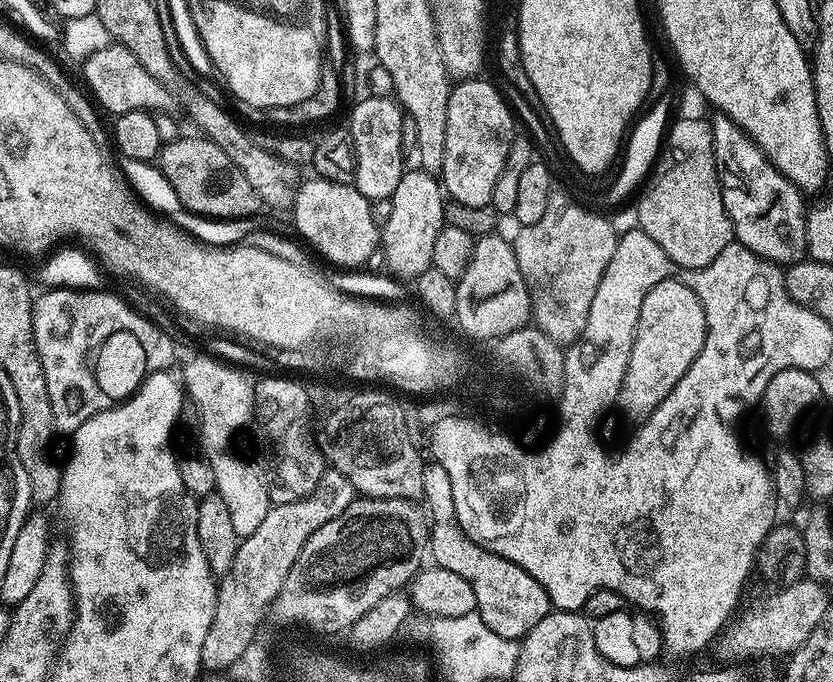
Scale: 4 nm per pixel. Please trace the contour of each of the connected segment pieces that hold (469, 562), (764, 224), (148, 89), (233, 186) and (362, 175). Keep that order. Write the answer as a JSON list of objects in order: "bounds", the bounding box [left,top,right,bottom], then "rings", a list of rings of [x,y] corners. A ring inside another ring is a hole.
[{"bounds":[422,463,550,641],"rings":[[[425,463],[422,474],[422,497],[430,517],[428,530],[428,552],[435,567],[454,570],[454,574],[462,574],[466,582],[474,589],[476,611],[480,613],[482,622],[494,634],[502,634],[502,638],[519,641],[550,611],[550,601],[546,590],[537,580],[530,578],[522,566],[510,562],[493,552],[487,552],[480,544],[476,544],[464,533],[454,510],[454,498],[450,494],[450,474],[441,464]]]},{"bounds":[710,114,806,266],"rings":[[[723,114],[713,117],[710,123],[716,173],[735,239],[774,264],[791,266],[805,259],[806,203],[800,189],[769,162],[764,151],[730,117]]]},{"bounds":[82,42,169,117],"rings":[[[112,42],[97,53],[90,54],[88,59],[83,61],[82,67],[84,67],[84,80],[88,83],[87,91],[89,93],[92,91],[96,95],[97,102],[106,111],[112,112],[113,117],[134,110],[164,110],[169,107],[168,89],[162,82],[158,82],[158,78],[153,78],[146,70],[146,66],[142,66],[142,62],[138,62],[138,58],[134,58],[134,54],[130,54],[130,50],[126,50],[121,44]]]},{"bounds":[158,134,262,220],"rings":[[[199,134],[181,135],[180,139],[164,144],[158,157],[158,167],[169,180],[181,199],[182,206],[196,215],[212,217],[214,220],[234,220],[255,216],[262,205],[254,186],[246,182],[246,174],[218,150],[214,142]]]},{"bounds":[346,95,406,202],"rings":[[[365,95],[365,100],[360,100],[352,108],[352,117],[346,121],[346,127],[352,133],[354,150],[356,151],[356,182],[358,191],[370,202],[388,199],[391,200],[394,190],[398,190],[398,182],[402,182],[406,171],[403,144],[402,126],[405,113],[395,99],[386,96]]]}]

